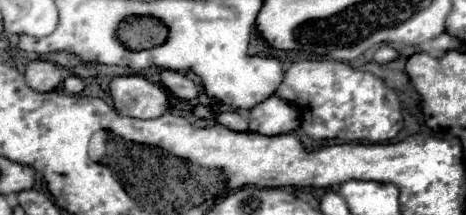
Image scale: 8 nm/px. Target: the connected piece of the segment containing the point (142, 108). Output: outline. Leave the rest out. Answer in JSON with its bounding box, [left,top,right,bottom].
[111,76,171,118]

